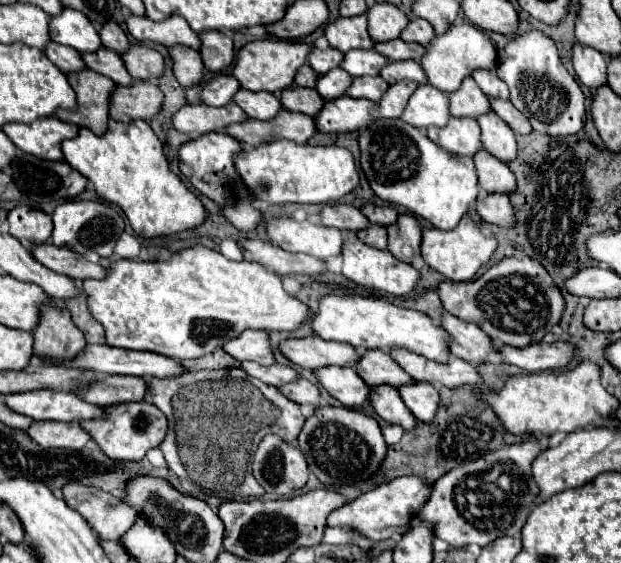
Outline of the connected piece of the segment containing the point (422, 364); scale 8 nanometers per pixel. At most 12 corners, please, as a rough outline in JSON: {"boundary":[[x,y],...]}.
{"boundary":[[409,350],[391,358],[419,382],[479,388],[477,368],[461,358],[439,364]]}

